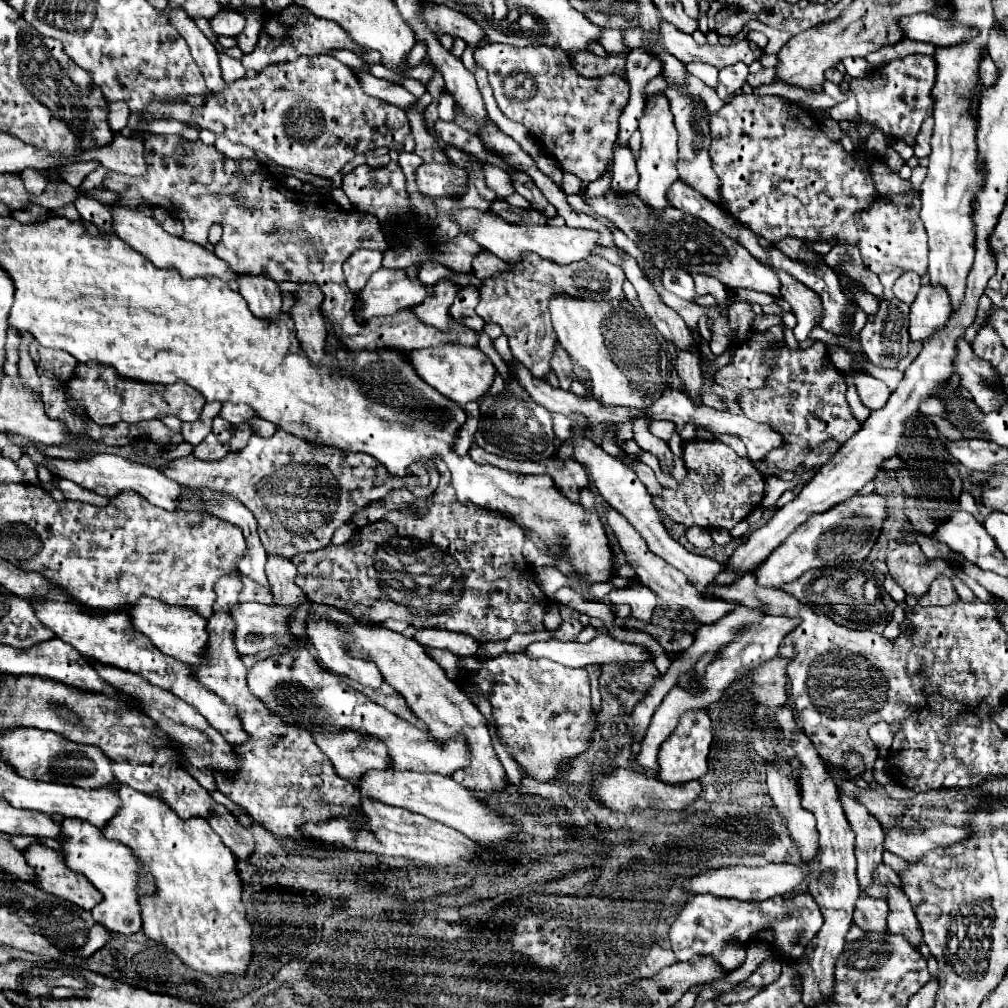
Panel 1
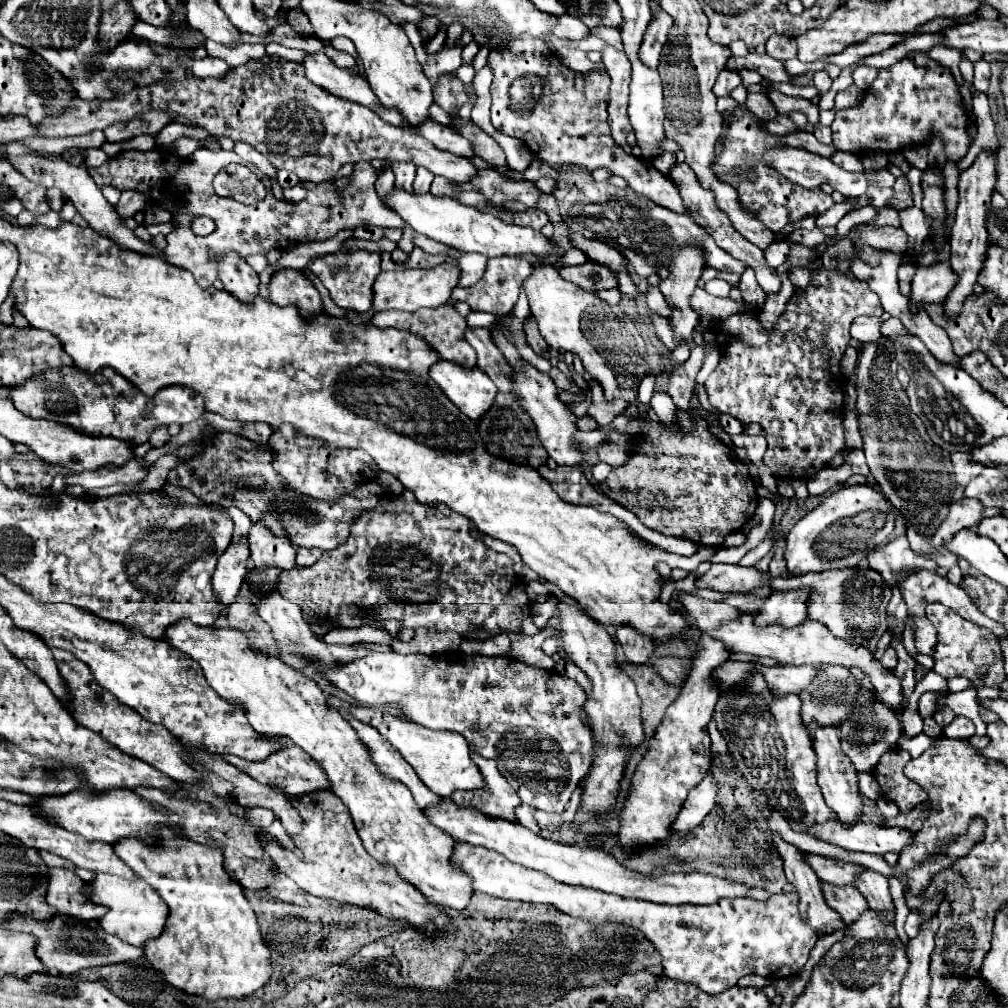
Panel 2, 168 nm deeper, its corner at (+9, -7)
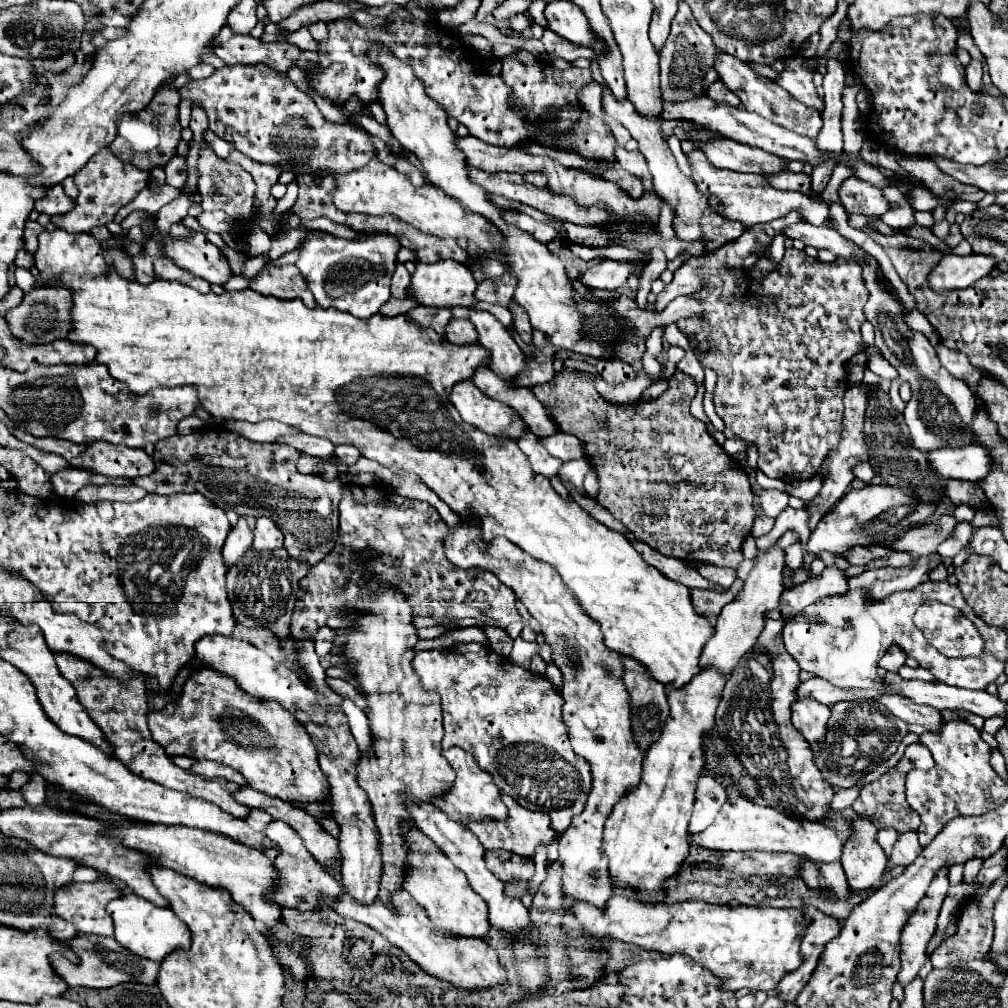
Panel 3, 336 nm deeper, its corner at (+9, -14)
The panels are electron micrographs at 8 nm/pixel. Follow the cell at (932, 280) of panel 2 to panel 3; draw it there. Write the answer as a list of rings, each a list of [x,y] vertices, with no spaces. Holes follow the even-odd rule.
[[[944,255],[942,261],[930,273],[930,287],[938,293],[962,289],[990,275],[996,265],[998,261],[992,259],[992,255]]]

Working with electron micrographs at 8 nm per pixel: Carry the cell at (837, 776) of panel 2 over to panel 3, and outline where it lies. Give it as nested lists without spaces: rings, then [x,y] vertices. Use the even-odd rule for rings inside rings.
[[[796,699],[792,703],[792,725],[806,737],[814,755],[826,735],[826,721],[830,719],[830,707],[816,703],[816,699]]]

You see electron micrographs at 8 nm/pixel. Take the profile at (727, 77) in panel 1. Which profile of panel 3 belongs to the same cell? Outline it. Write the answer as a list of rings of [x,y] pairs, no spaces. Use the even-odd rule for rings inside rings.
[[[720,81],[712,83],[712,85],[708,87],[706,95],[708,95],[710,99],[714,99],[714,101],[726,101],[726,103],[730,103],[730,105],[740,105],[740,99],[736,99],[736,95],[734,95],[732,91],[728,91],[728,87],[724,87],[724,83],[720,83]]]

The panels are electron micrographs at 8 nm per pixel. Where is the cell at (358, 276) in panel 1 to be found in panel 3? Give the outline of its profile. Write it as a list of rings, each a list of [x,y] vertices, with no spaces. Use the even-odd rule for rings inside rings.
[[[364,231],[358,239],[310,233],[308,239],[298,245],[296,267],[320,307],[334,307],[352,313],[358,319],[368,319],[390,299],[390,279],[396,269],[400,247],[402,245],[396,235],[388,235],[384,231]]]

